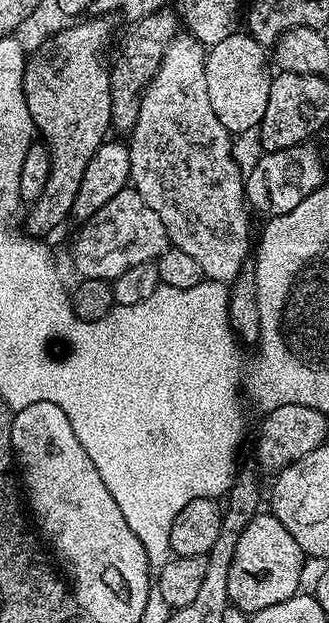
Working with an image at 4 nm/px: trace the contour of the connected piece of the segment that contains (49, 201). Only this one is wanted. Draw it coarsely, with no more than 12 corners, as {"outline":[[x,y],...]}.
{"outline":[[109,18],[70,23],[25,62],[52,149],[27,232],[70,219],[111,132]]}

